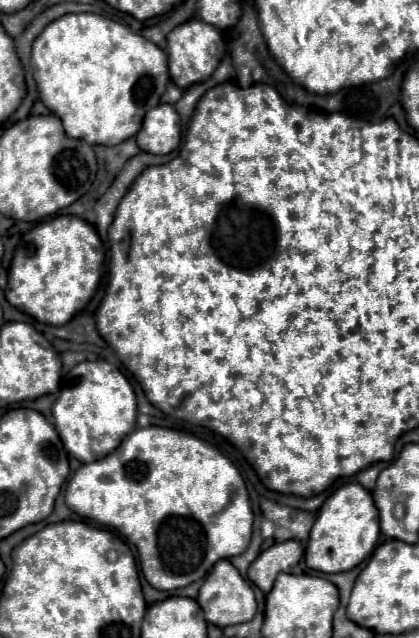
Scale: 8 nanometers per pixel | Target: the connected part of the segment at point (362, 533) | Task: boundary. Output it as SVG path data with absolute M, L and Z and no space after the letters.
M347 483L339 487L319 509L317 521L311 527L305 563L307 567L323 573L349 571L373 553L377 539L379 539L379 511L371 499L371 493L363 489L359 483Z

